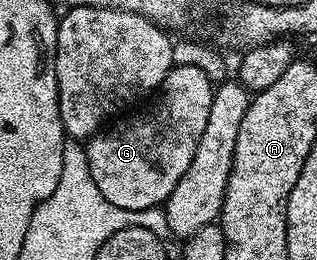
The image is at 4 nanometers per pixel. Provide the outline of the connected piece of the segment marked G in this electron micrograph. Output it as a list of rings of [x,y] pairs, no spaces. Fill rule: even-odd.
[[[175,63],[162,83],[162,97],[154,108],[154,116],[142,116],[131,124],[118,124],[115,128],[107,127],[89,137],[85,150],[92,182],[96,182],[100,194],[104,194],[112,206],[120,206],[120,210],[148,210],[165,205],[172,190],[176,190],[176,182],[184,178],[184,170],[192,166],[192,154],[196,154],[196,146],[200,146],[200,134],[204,134],[204,126],[208,126],[214,89],[215,85],[208,74],[200,70],[198,65]]]

